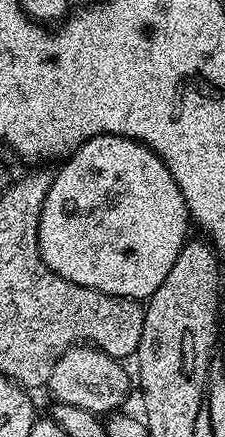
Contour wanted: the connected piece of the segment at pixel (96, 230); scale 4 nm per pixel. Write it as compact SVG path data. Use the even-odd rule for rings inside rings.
M113 134L94 135L88 142L84 142L78 149L72 151L61 166L64 167L60 171L58 169L55 171L40 213L38 248L42 260L55 274L78 284L82 288L97 290L115 298L135 298L137 300L151 298L152 293L158 288L158 284L162 284L162 280L166 280L170 268L174 268L174 260L178 260L178 252L182 252L185 241L190 234L190 231L188 231L190 219L186 208L186 200L182 200L182 192L178 188L178 184L174 184L174 176L170 176L170 168L166 168L166 164L162 159L144 143L136 142L133 138L123 138Z

